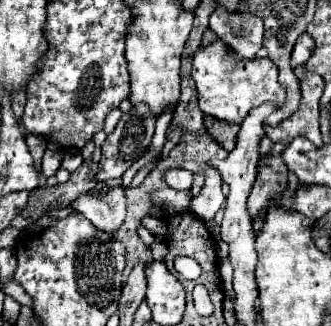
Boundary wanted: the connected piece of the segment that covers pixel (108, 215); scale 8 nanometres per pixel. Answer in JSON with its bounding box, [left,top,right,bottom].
[70,187,126,233]

